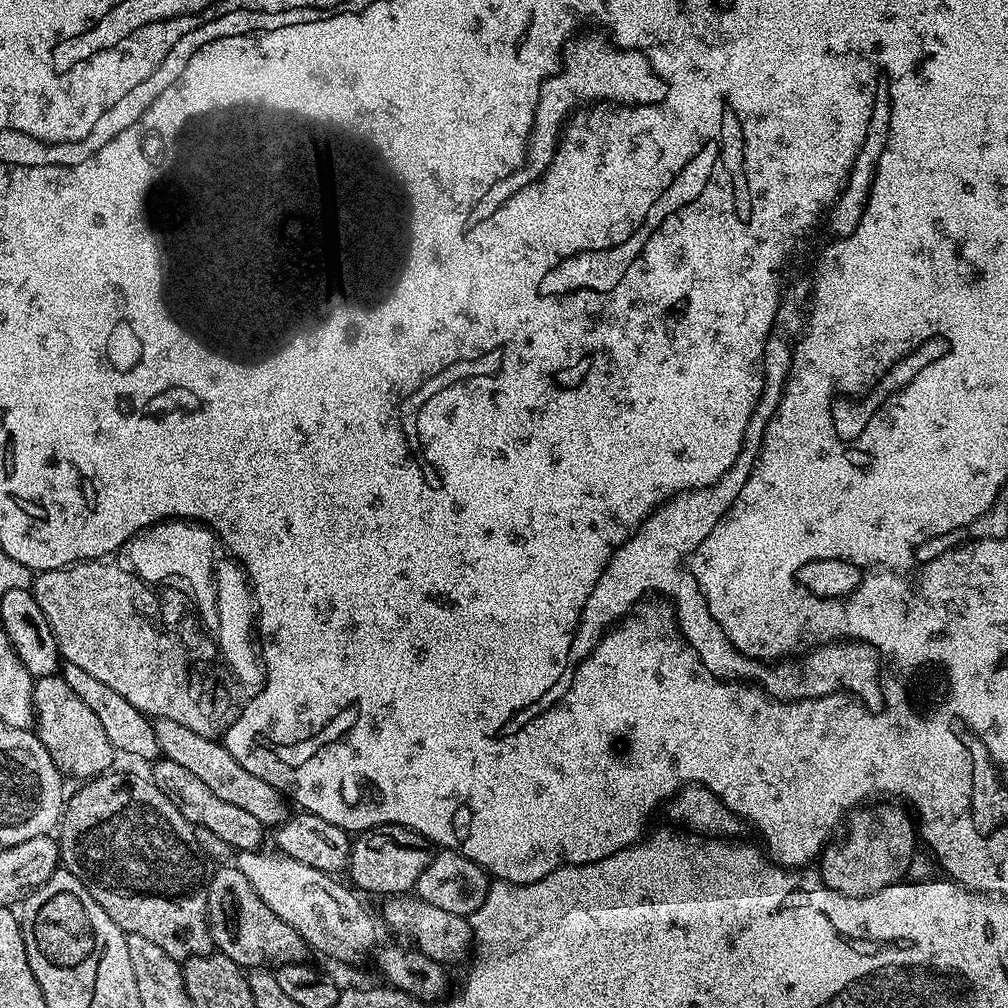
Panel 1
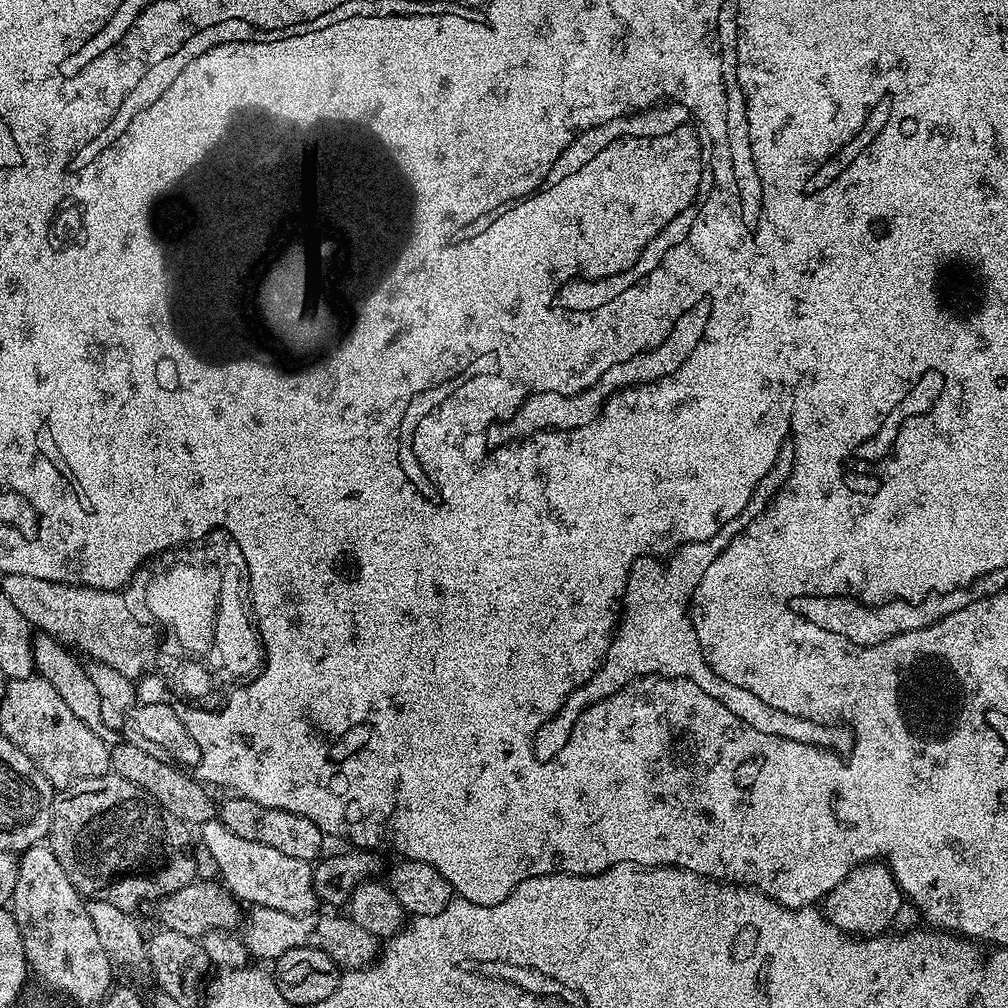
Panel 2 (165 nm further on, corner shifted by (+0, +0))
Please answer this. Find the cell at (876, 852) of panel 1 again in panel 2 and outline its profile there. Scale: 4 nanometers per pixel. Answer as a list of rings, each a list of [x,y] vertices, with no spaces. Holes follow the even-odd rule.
[[[865,862],[858,870],[849,871],[847,877],[839,883],[833,892],[829,892],[822,901],[822,911],[828,921],[845,934],[859,934],[867,938],[885,931],[884,928],[900,912],[902,893],[896,880],[883,863]]]

